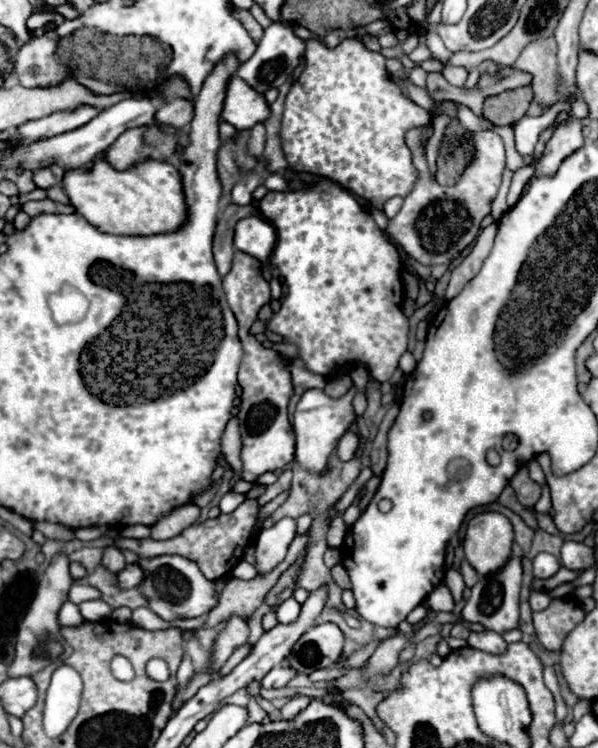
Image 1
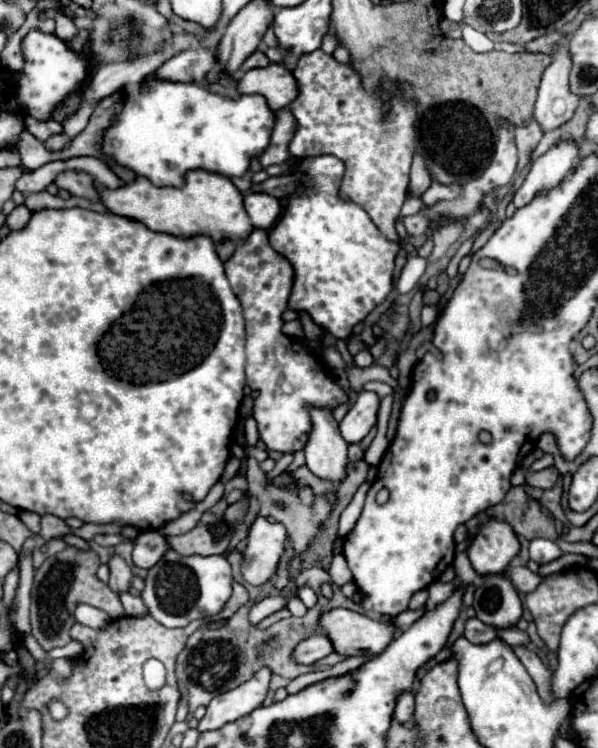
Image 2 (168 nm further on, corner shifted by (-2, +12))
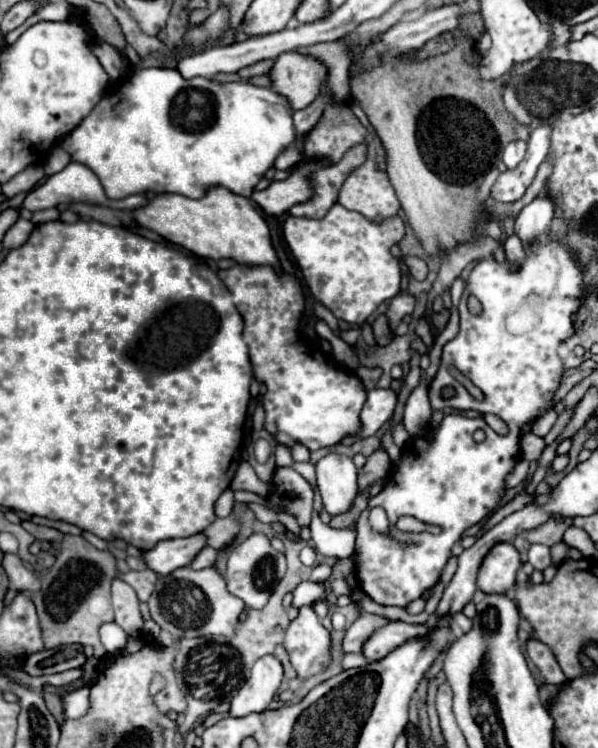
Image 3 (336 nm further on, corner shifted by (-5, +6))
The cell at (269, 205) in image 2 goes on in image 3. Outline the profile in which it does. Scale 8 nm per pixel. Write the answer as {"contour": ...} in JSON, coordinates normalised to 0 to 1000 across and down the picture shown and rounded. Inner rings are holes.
{"contour":[[[508,214],[502,222],[492,225],[492,230],[472,241],[472,243],[455,243],[445,254],[431,257],[425,254],[418,267],[438,281],[438,286],[458,291],[485,281],[485,275],[508,270],[522,262],[522,251],[515,249],[515,233],[528,227],[528,217]]]}

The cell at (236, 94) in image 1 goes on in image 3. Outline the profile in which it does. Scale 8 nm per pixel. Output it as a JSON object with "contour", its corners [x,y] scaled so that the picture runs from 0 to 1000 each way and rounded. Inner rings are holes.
{"contour":[[[475,70],[458,80],[448,102],[452,118],[475,128],[488,147],[505,147],[535,126],[535,112],[545,99],[548,91],[535,80],[495,70]]]}

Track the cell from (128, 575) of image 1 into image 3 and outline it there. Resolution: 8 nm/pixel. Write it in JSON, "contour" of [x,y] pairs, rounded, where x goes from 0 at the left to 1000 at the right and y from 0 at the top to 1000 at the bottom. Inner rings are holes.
{"contour":[[[324,714],[294,722],[271,722],[258,733],[237,738],[237,746],[254,765],[278,770],[301,757],[314,757],[328,743],[328,735],[338,735],[341,730],[344,730],[341,714]]]}

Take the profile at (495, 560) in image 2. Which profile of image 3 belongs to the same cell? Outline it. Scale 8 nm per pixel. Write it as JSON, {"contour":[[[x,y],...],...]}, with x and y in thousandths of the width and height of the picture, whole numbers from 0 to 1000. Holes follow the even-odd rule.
{"contour":[[[853,725],[829,727],[806,749],[799,786],[816,794],[843,794],[863,781],[863,765],[873,757],[866,735]]]}

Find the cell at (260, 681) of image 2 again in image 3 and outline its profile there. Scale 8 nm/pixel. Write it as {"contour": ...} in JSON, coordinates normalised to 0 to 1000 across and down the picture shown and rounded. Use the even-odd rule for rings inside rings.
{"contour":[[[441,877],[421,890],[418,906],[385,939],[385,957],[405,960],[425,952],[441,952],[472,912],[472,888],[458,877]]]}

